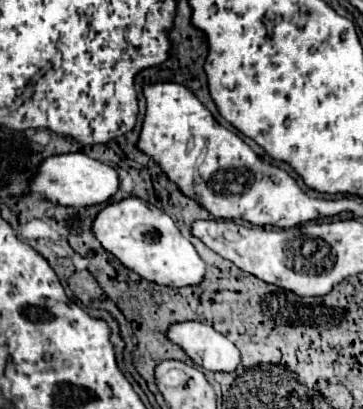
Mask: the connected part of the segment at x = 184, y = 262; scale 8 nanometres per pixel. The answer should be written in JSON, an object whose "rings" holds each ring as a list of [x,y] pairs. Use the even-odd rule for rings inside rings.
{"rings":[[[127,198],[117,204],[109,204],[95,218],[93,230],[107,252],[145,280],[171,288],[197,286],[203,282],[205,262],[197,254],[195,246],[179,232],[171,216],[141,198]]]}

